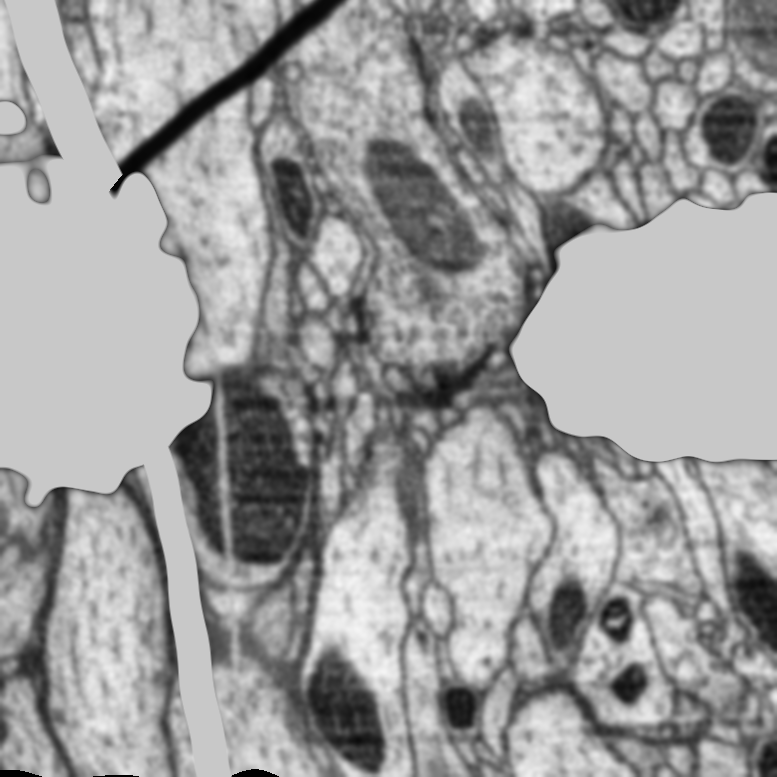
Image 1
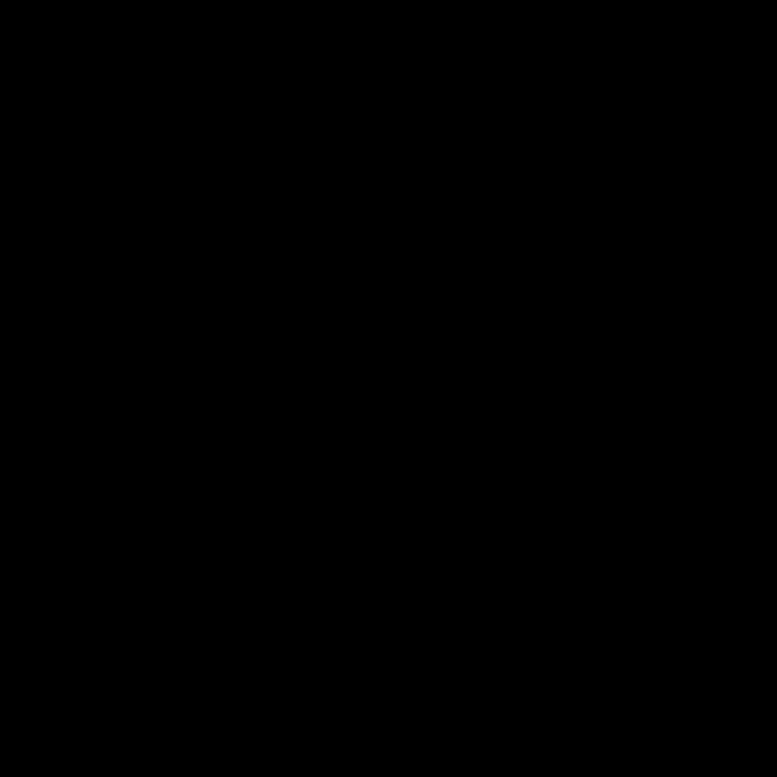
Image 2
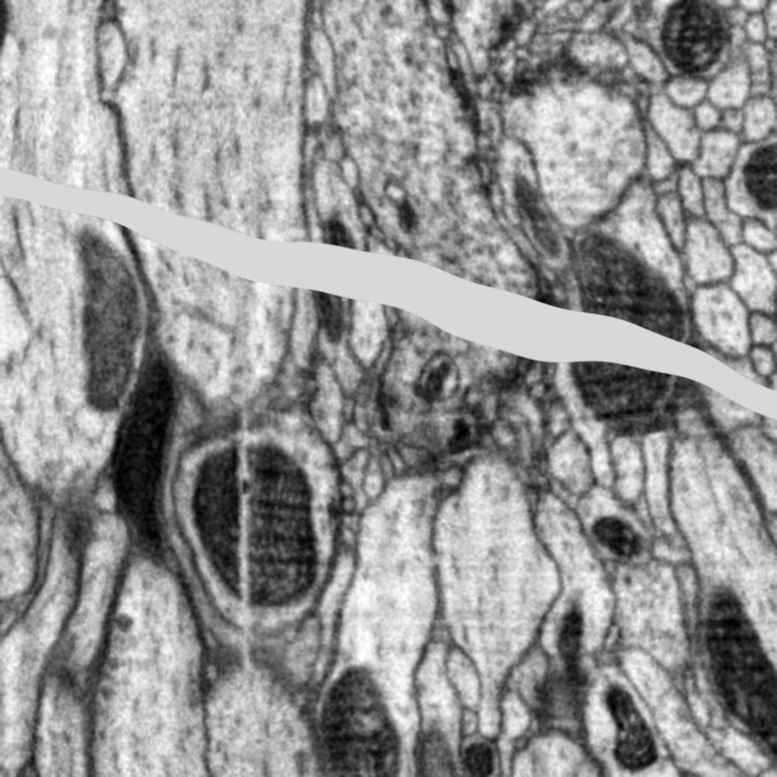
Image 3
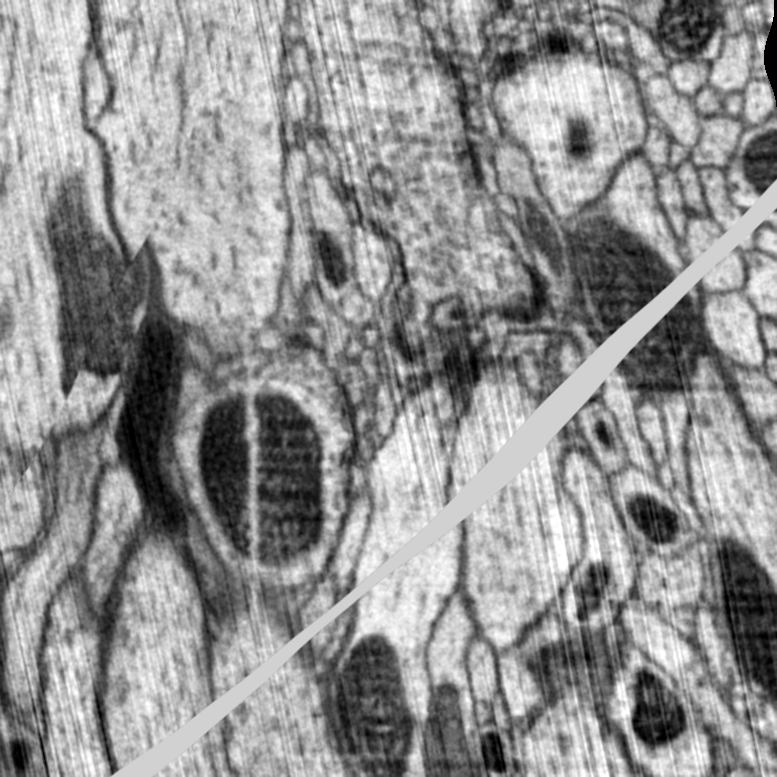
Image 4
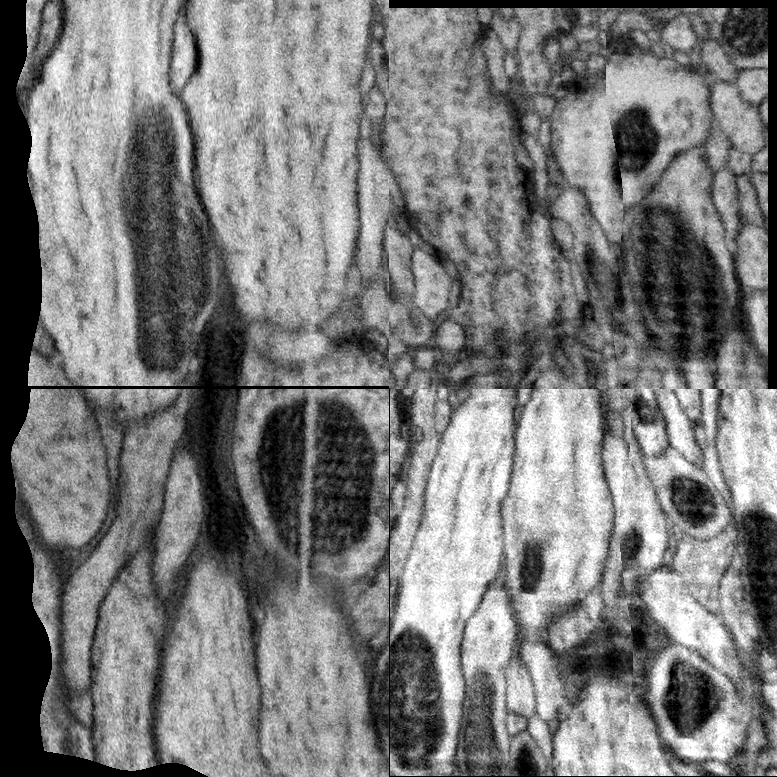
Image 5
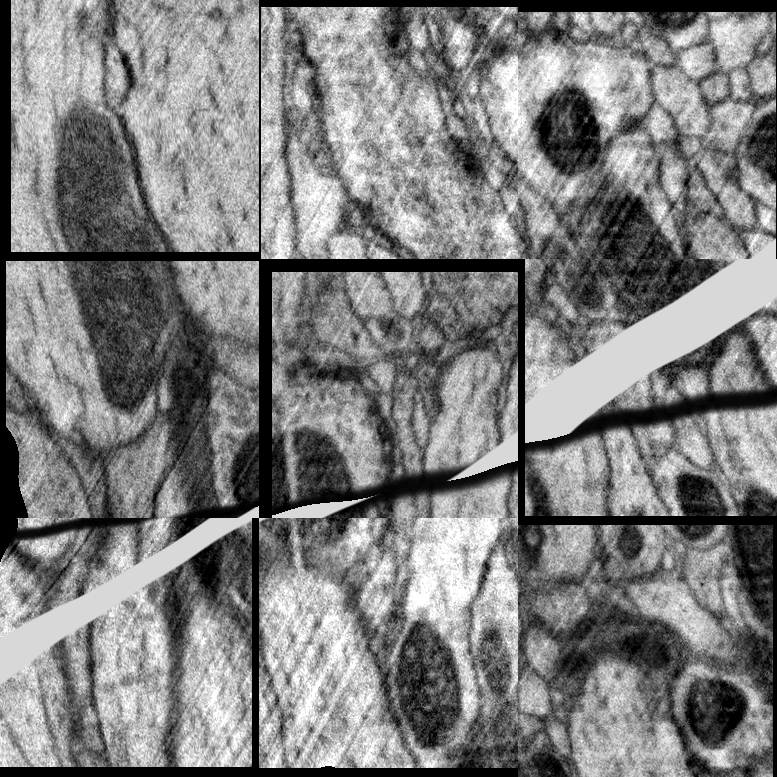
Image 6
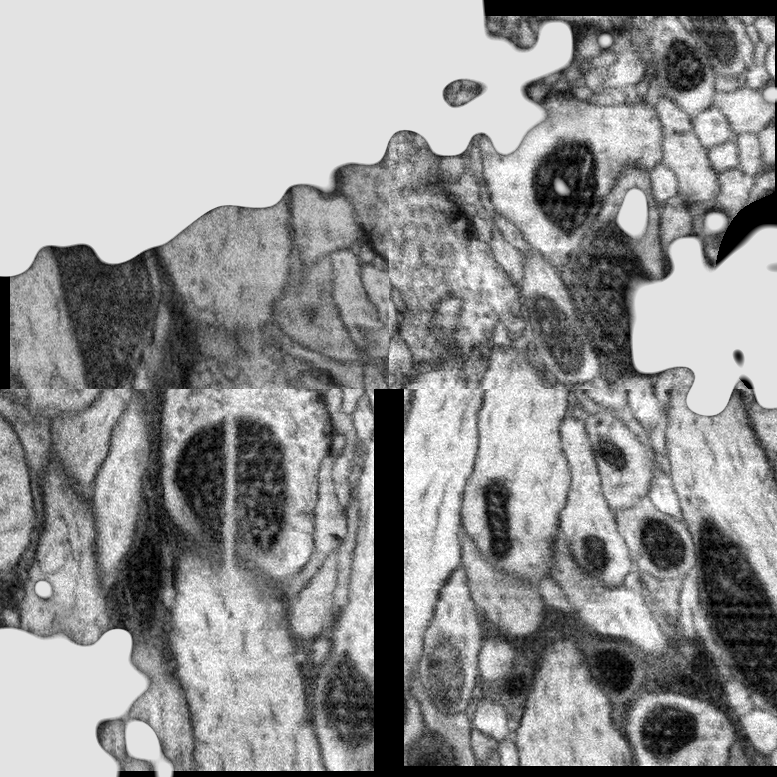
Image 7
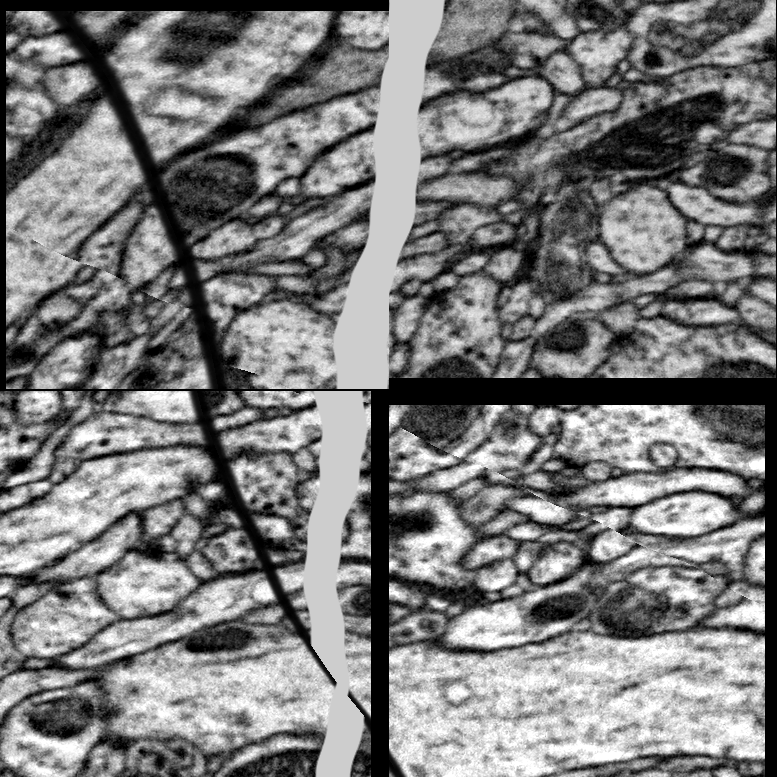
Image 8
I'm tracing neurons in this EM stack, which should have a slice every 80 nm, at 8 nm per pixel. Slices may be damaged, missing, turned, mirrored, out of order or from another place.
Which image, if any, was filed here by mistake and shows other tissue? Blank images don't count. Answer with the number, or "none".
8

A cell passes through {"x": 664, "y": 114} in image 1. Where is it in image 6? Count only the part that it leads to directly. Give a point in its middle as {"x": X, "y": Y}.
{"x": 731, "y": 118}

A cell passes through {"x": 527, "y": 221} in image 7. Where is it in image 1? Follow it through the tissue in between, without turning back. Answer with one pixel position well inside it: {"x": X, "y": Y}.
{"x": 552, "y": 124}

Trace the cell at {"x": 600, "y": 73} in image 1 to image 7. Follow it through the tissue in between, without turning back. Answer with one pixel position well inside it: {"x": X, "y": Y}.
{"x": 684, "y": 153}

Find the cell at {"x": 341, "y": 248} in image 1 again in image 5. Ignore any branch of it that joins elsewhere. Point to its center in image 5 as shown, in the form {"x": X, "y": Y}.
{"x": 434, "y": 283}

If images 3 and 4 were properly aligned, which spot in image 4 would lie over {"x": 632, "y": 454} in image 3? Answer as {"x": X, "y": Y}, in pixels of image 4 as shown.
{"x": 656, "y": 430}

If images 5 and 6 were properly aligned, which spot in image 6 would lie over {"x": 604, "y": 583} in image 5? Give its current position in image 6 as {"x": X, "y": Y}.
{"x": 601, "y": 570}

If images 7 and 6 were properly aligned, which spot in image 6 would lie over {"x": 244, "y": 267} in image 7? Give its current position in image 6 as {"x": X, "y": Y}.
{"x": 254, "y": 242}

